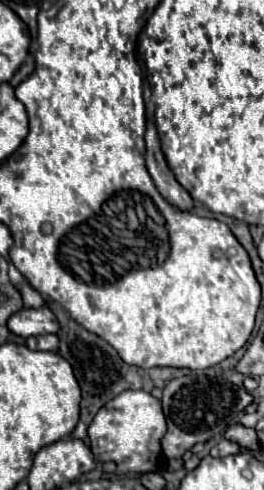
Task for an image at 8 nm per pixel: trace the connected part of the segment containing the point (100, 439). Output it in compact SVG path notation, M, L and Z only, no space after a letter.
M126 390L112 398L112 402L106 402L88 428L94 458L100 462L116 462L118 474L162 470L166 464L166 458L160 450L160 438L164 432L166 418L162 414L162 404L158 398L144 390Z

